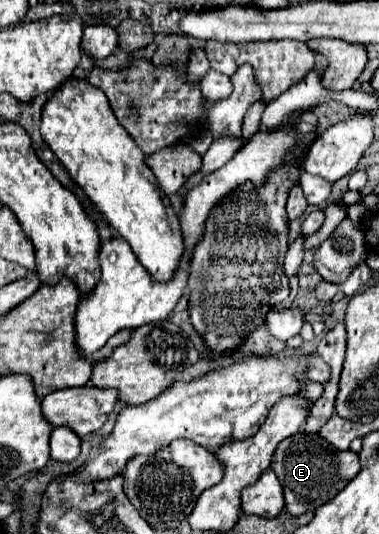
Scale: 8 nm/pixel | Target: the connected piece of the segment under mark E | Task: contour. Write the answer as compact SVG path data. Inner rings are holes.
M296 433L294 437L288 437L282 441L272 457L272 471L276 473L278 481L284 489L284 501L286 511L292 515L302 515L306 511L316 511L326 501L336 497L348 483L354 479L360 471L358 455L352 451L338 453L338 449L330 449L326 441L320 441L320 437L308 437L306 433Z

